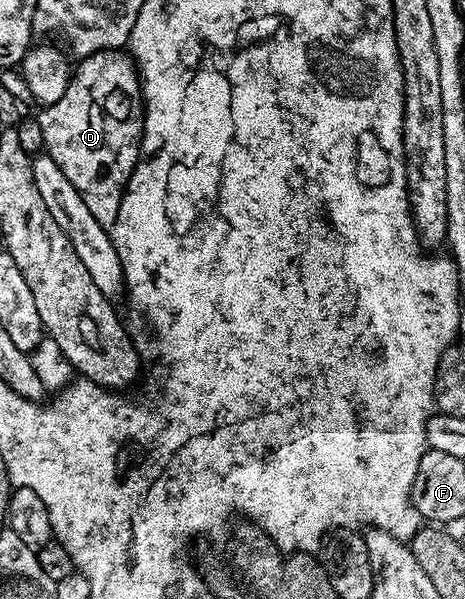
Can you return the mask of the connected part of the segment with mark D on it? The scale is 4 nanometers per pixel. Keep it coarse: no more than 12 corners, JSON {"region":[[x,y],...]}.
{"region":[[94,52],[39,112],[43,150],[111,229],[140,160],[140,73]]}

